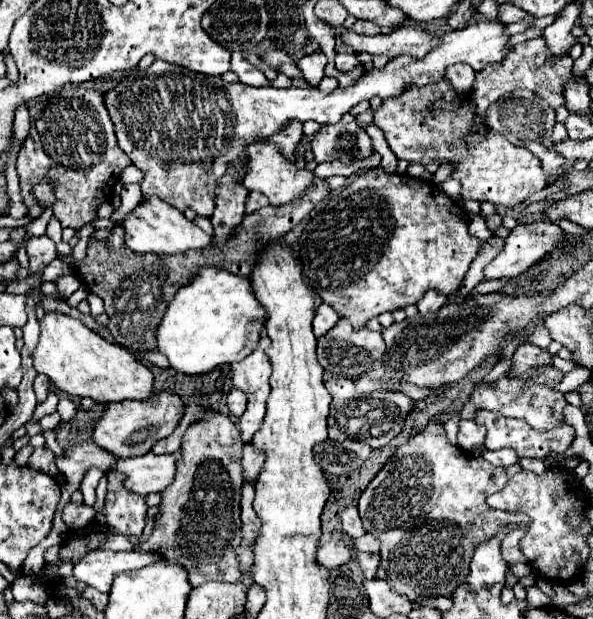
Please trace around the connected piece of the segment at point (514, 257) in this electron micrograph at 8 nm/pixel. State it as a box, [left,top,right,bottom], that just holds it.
[484,222,562,280]

